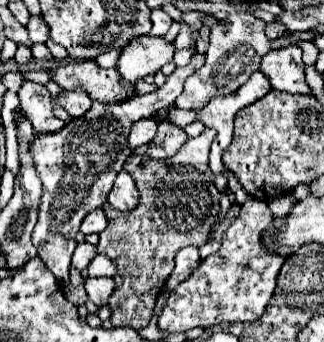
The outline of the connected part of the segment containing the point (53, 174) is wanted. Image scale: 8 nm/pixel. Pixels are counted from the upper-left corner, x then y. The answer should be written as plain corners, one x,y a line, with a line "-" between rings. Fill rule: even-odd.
195,54
185,68
175,68
175,72
167,76
165,84
151,94
133,96
115,104
93,102
89,112
85,112
79,118
71,118
71,122
67,122
61,130
33,134
33,140
29,142
29,154
33,158
37,176
43,182
43,196
39,202
39,220
33,230
33,244
37,248
39,258
53,272
61,286
69,284
69,266
73,250
77,248
75,236
79,232
81,220
89,210
95,210
105,204
107,194
113,188
115,176
119,174
123,162
131,154
127,136
133,124
173,104
183,90
183,82
203,62
205,56

